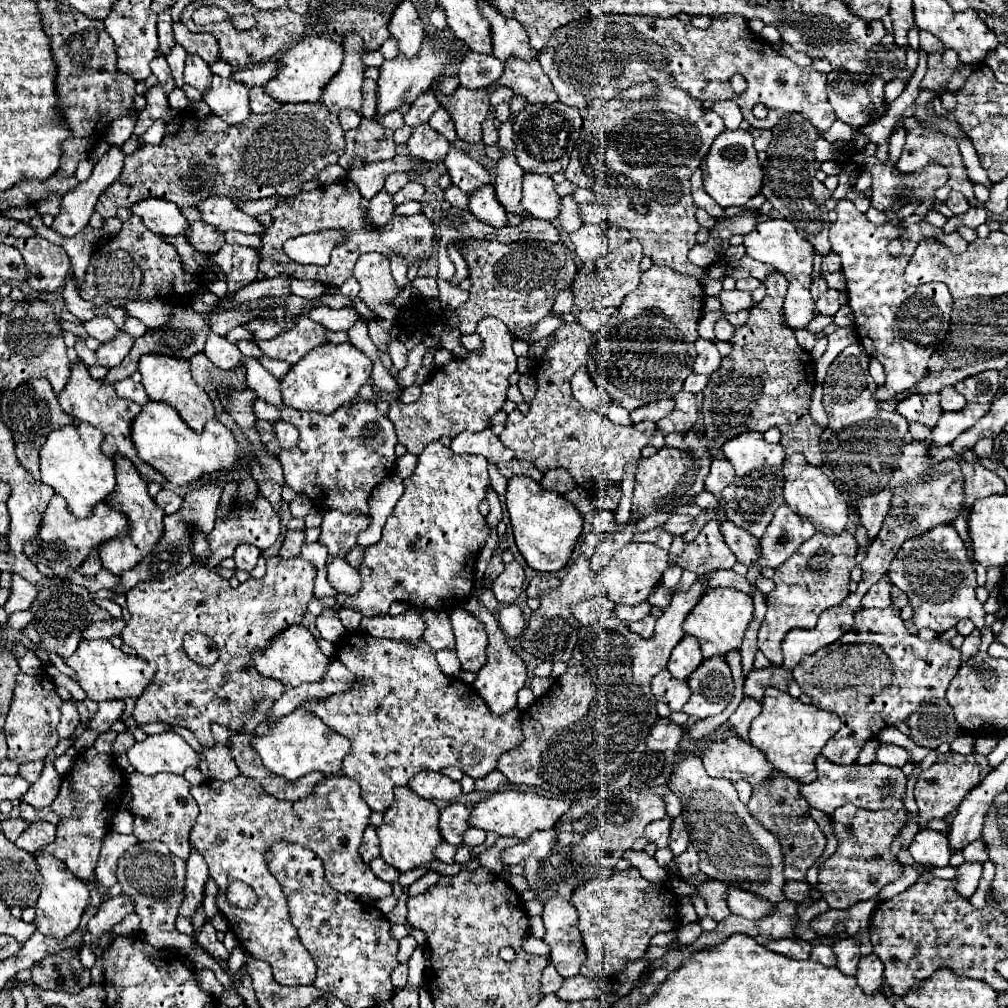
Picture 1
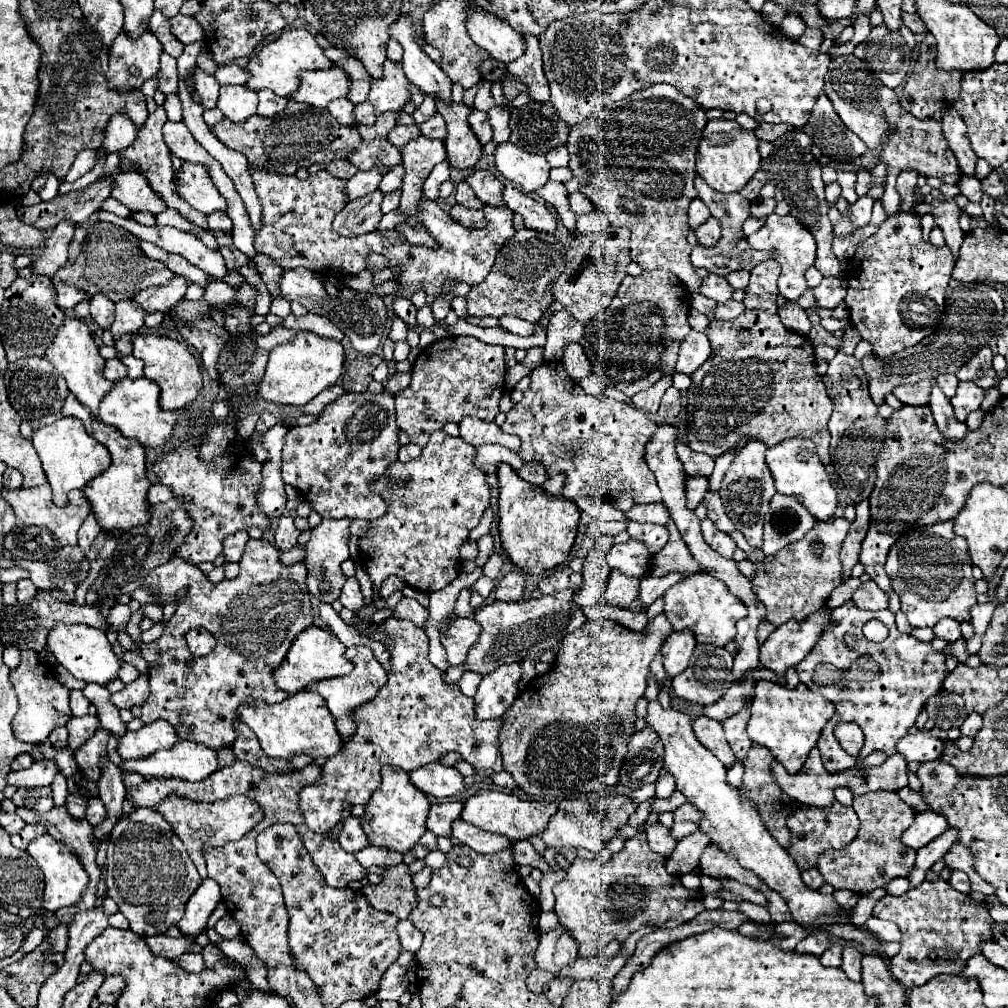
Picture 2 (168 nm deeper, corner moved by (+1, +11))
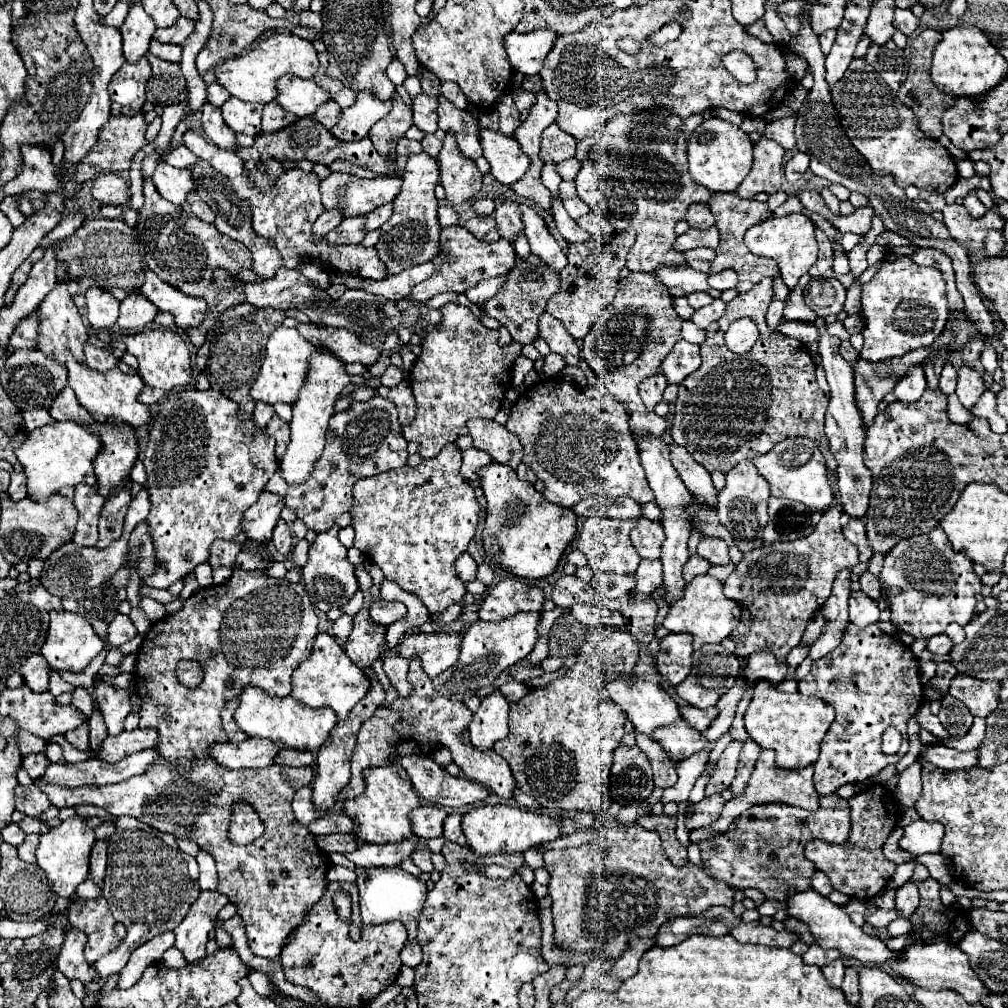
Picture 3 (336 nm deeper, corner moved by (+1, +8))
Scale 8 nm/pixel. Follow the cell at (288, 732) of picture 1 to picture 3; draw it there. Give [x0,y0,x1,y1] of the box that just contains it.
[233,685,337,751]

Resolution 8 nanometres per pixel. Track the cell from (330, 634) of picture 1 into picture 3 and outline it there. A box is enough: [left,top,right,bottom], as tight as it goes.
[301,525,359,613]

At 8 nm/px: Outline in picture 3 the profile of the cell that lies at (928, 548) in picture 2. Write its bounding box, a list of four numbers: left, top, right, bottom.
[881,527,983,639]

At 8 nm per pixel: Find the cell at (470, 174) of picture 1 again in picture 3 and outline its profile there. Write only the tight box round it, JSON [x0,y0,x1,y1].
[495,201,523,241]

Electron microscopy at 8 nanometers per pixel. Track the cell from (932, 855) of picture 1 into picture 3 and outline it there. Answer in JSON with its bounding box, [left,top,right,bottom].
[899,819,943,857]

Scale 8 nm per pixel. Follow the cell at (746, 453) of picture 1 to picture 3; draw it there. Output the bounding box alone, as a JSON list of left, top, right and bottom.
[717,461,769,553]

